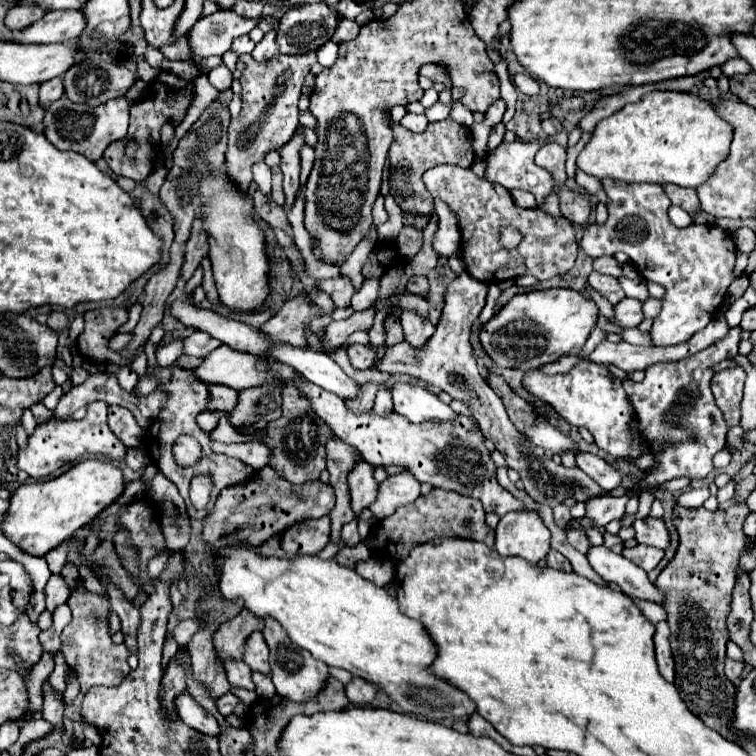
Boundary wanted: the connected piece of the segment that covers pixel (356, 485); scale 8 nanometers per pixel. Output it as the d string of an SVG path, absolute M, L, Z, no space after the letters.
M357 461L357 465L349 473L349 489L351 489L351 507L355 515L369 507L377 497L377 481L373 479L373 465L367 461Z

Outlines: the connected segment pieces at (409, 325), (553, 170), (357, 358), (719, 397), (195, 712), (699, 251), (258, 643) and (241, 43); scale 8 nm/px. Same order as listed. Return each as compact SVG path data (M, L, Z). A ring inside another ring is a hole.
M403 311L401 325L405 331L405 341L409 341L413 347L421 347L435 333L433 323L421 317L417 311Z
M545 143L537 155L535 155L535 163L543 169L547 169L553 177L553 181L557 181L559 187L565 187L567 181L567 173L565 173L565 149L557 143Z
M349 345L347 355L355 369L369 369L375 363L375 351L371 345Z
M741 367L719 371L711 381L717 407L721 409L727 427L741 425L743 383L745 383L745 371Z
M185 689L175 697L175 707L179 717L193 729L207 733L207 735L219 735L219 725L213 719L211 713L207 713L193 697L191 693Z
M603 179L605 193L607 193L607 209L609 219L605 223L589 223L585 227L581 249L589 257L601 257L601 255L615 255L617 251L623 251L631 257L631 261L637 265L641 277L645 281L652 281L663 285L667 289L667 295L663 297L663 307L679 307L679 329L681 333L693 333L693 329L701 329L701 325L707 325L713 319L715 309L723 303L727 289L733 281L731 271L735 265L735 243L733 237L715 227L715 225L689 225L685 229L677 229L669 217L667 211L671 207L671 201L667 199L661 185L645 185L645 183L621 183L613 179Z
M255 631L249 639L247 639L247 647L245 647L245 657L243 661L253 669L259 671L263 675L269 675L269 649L265 645L265 637L261 631Z
M241 35L237 37L237 41L233 41L233 51L237 55L243 55L243 53L251 53L255 47L255 43L249 39L249 35Z

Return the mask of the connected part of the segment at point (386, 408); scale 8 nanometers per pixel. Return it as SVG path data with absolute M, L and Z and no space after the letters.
M379 389L379 391L377 391L377 395L375 395L373 411L375 411L375 413L379 413L379 415L385 415L385 413L393 411L391 407L393 407L393 403L391 403L391 395L389 395L389 391L387 391L387 389Z

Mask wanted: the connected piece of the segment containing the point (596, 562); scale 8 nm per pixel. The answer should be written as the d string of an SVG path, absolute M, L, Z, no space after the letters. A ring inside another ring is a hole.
M591 545L587 553L589 565L599 573L599 577L607 583L617 583L623 593L635 595L639 599L649 599L655 603L663 601L663 595L655 589L655 585L649 581L647 573L625 559L623 555L615 555L611 549L599 545Z

